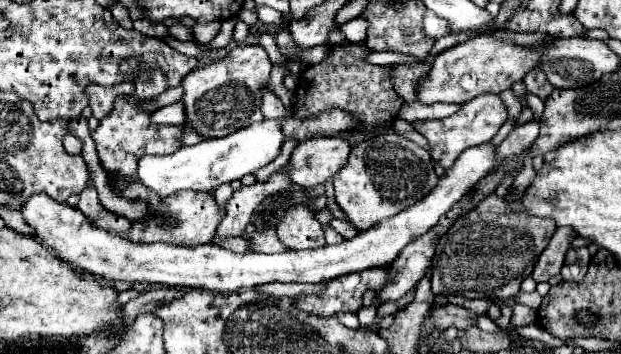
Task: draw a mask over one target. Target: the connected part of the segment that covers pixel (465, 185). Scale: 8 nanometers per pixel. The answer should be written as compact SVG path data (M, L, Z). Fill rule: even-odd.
M478 145L478 149L466 149L462 157L454 163L454 169L448 169L438 185L418 203L406 209L406 213L398 213L398 217L390 217L366 233L358 233L352 239L346 239L340 245L326 245L326 249L306 249L306 251L284 251L276 255L266 253L246 253L238 255L218 245L200 245L200 247L178 247L168 243L134 243L122 235L110 233L106 229L94 227L76 207L68 203L58 203L48 199L44 193L30 197L30 201L22 207L24 221L36 229L38 237L44 245L52 247L60 259L82 267L96 277L106 279L122 279L128 283L162 283L168 287L198 287L216 293L234 293L242 287L258 287L264 283L322 283L342 275L360 273L372 267L388 267L394 257L414 239L430 231L442 215L450 211L450 207L462 199L492 167L494 167L494 151L496 147Z

